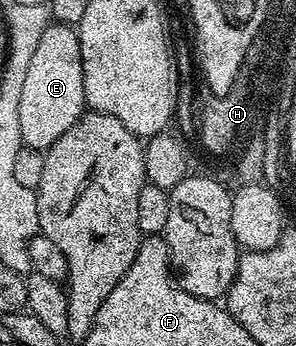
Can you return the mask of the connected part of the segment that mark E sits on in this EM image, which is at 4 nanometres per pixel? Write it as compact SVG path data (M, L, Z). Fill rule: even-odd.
M49 22L46 33L42 33L42 41L38 41L38 49L34 57L30 57L30 69L26 72L26 81L22 84L22 98L18 101L18 129L22 129L22 144L33 151L45 152L80 120L85 114L84 74L82 73L82 57L80 56L79 34L69 24Z

